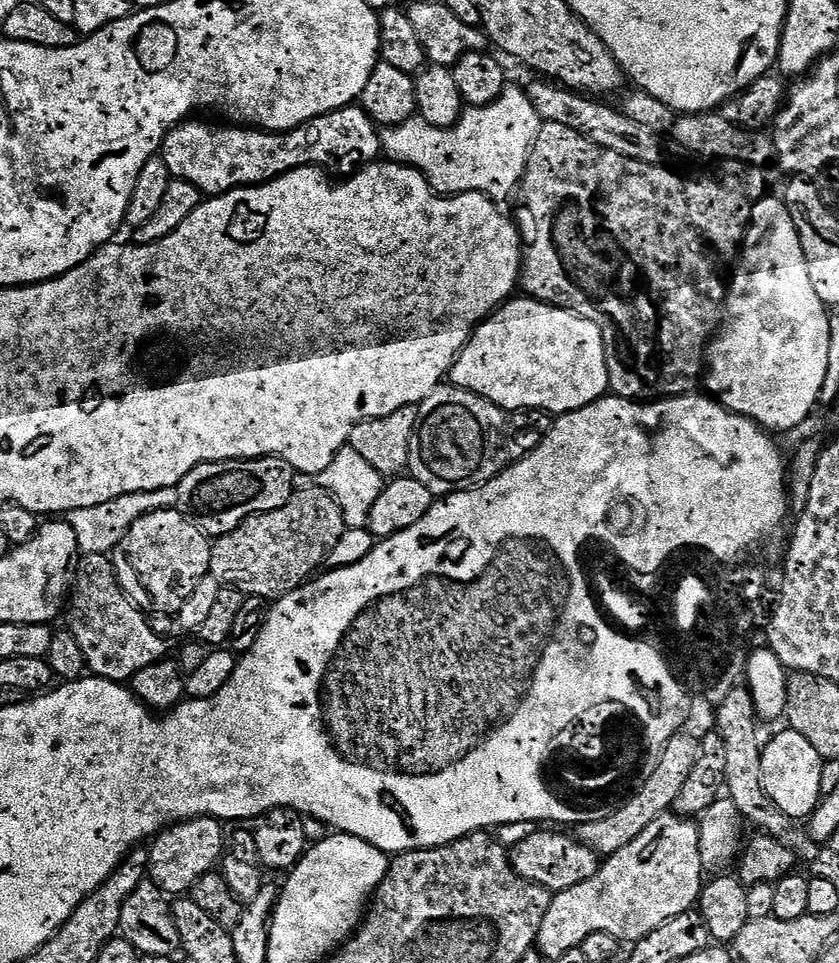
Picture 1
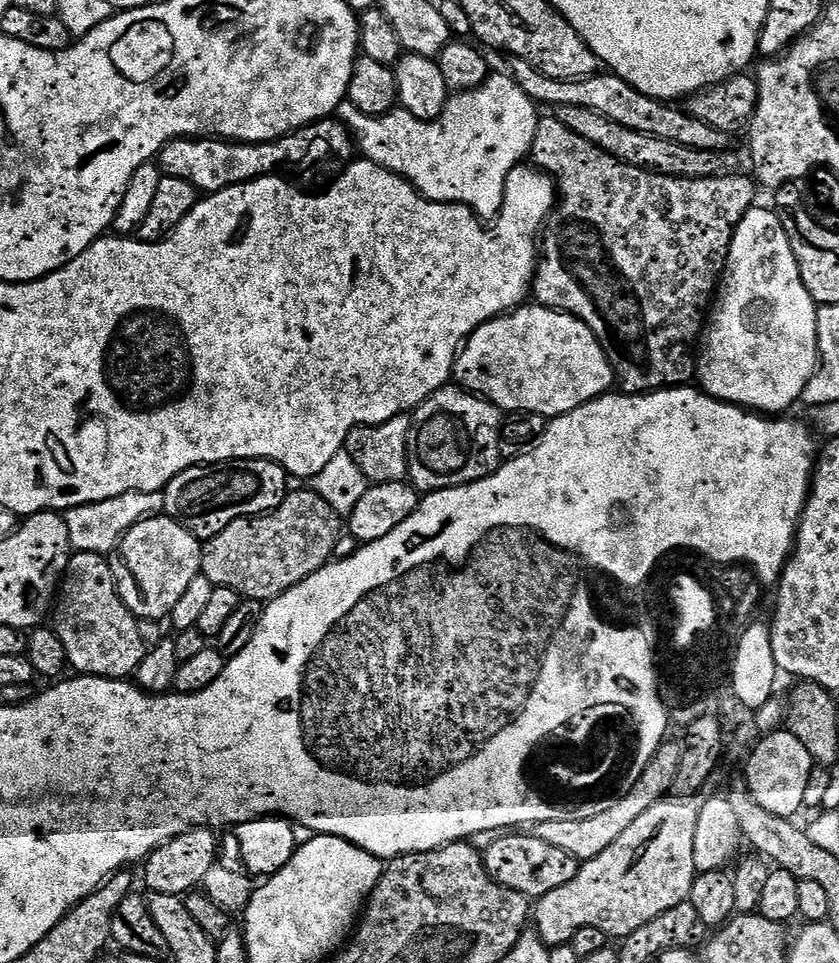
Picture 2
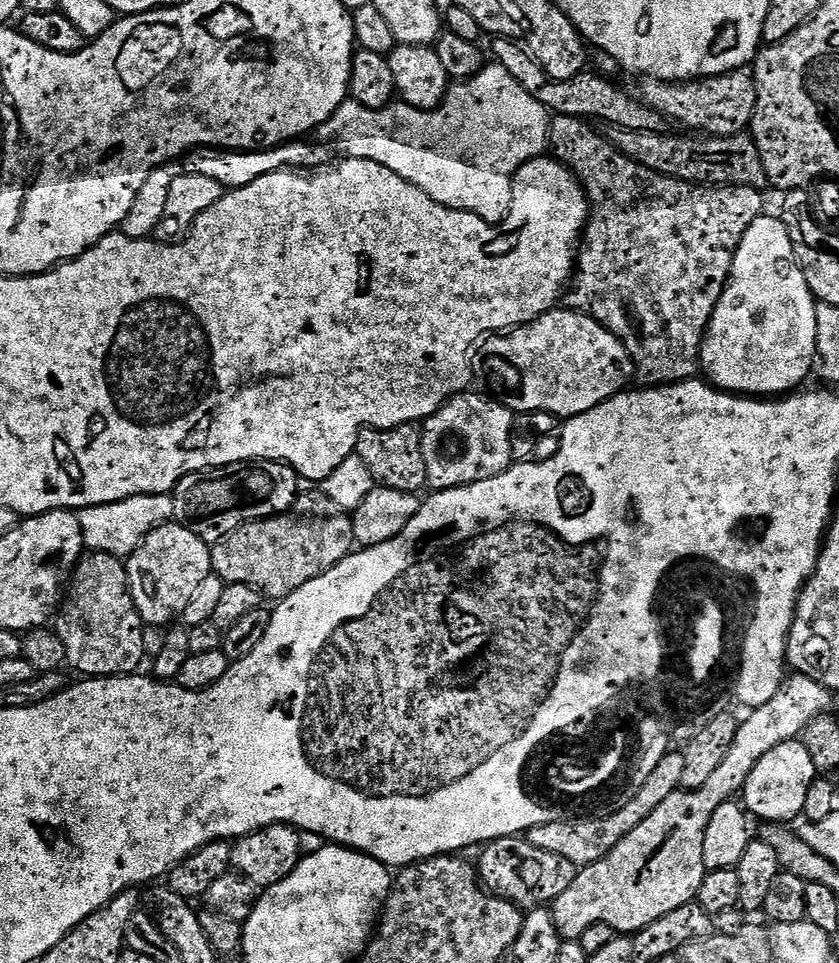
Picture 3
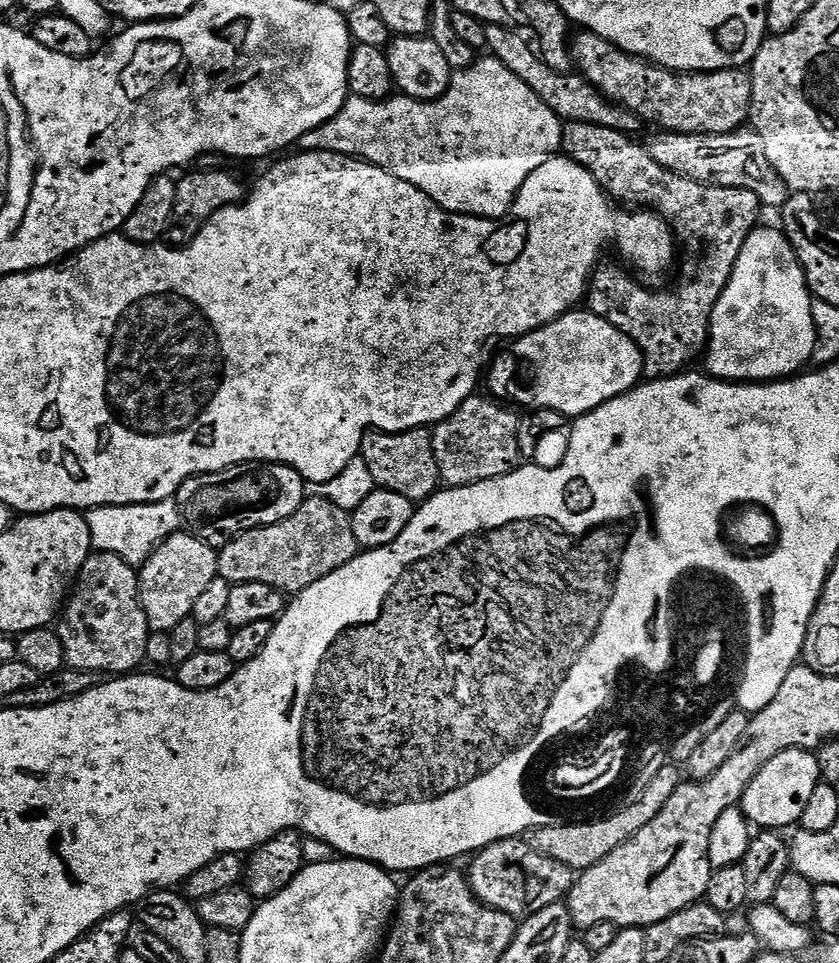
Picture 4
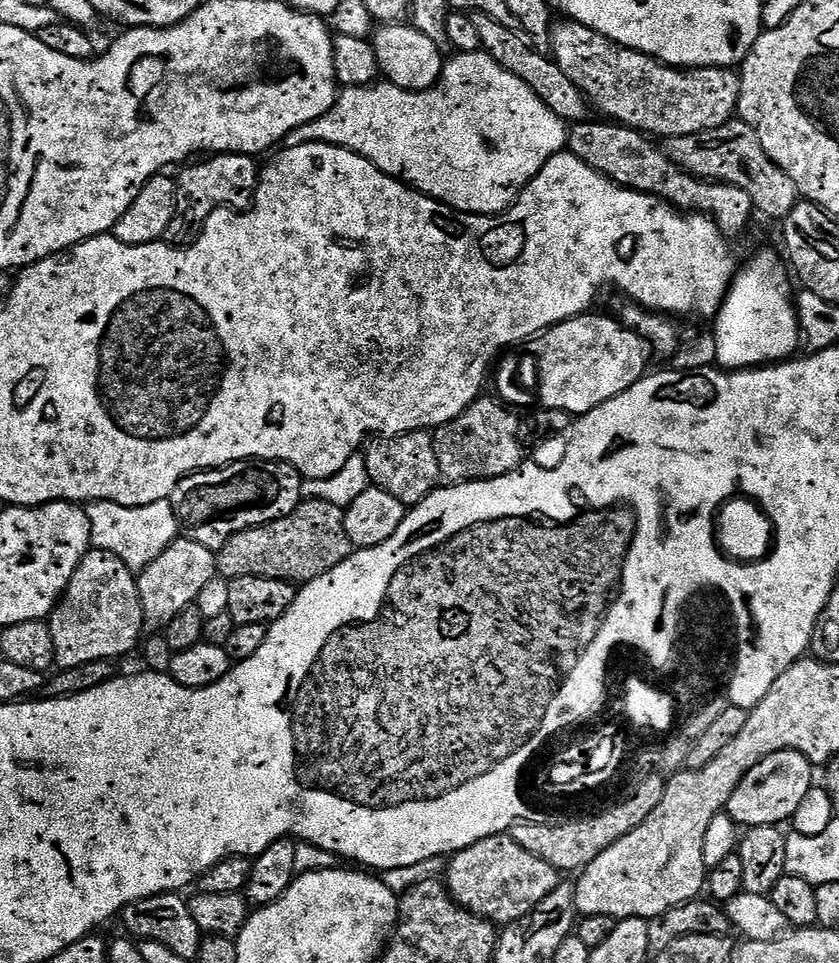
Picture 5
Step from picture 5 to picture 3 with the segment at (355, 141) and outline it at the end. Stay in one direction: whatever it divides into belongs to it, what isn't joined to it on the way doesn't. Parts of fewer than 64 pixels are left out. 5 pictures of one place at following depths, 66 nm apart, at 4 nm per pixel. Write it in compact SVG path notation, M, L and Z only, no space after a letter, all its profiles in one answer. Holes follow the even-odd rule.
M495 62L489 63L476 76L471 76L468 80L462 80L453 83L449 87L444 100L436 108L415 108L403 102L393 102L386 108L367 108L362 106L354 99L346 99L342 102L342 106L338 106L338 110L334 110L332 119L321 124L318 129L318 136L321 141L336 139L340 143L340 148L344 151L345 157L353 160L369 160L370 162L378 162L378 166L386 166L386 170L394 170L394 174L398 174L402 178L406 178L406 182L410 182L414 186L418 186L418 190L422 190L430 198L434 198L434 202L438 202L447 208L454 210L462 210L474 214L478 218L482 218L487 224L500 226L508 219L508 211L512 205L514 195L514 177L517 170L523 164L543 153L549 147L548 142L548 126L550 123L550 113L548 109L542 106L542 102L538 102L538 98L534 98L530 94L526 94L526 90L518 82L514 82L514 78L510 78L510 70L506 70L500 64Z

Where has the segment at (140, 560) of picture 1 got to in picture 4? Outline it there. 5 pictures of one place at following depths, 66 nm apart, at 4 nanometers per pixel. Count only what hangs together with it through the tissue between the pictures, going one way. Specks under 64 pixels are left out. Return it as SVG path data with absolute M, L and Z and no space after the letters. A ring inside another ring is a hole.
M177 530L164 539L147 560L138 568L138 587L140 601L148 619L148 627L153 633L171 632L178 622L189 619L194 602L198 600L202 590L217 579L217 549L213 545L193 536L184 530ZM185 532L185 533L184 533Z

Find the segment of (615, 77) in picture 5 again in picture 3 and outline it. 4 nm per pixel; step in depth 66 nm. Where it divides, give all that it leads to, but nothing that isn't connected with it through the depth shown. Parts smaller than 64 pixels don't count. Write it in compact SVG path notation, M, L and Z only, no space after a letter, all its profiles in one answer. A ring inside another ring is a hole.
M737 70L724 76L669 82L645 79L638 89L645 104L658 110L669 121L685 124L685 129L705 136L739 136L752 123L756 109L756 77L751 71Z

